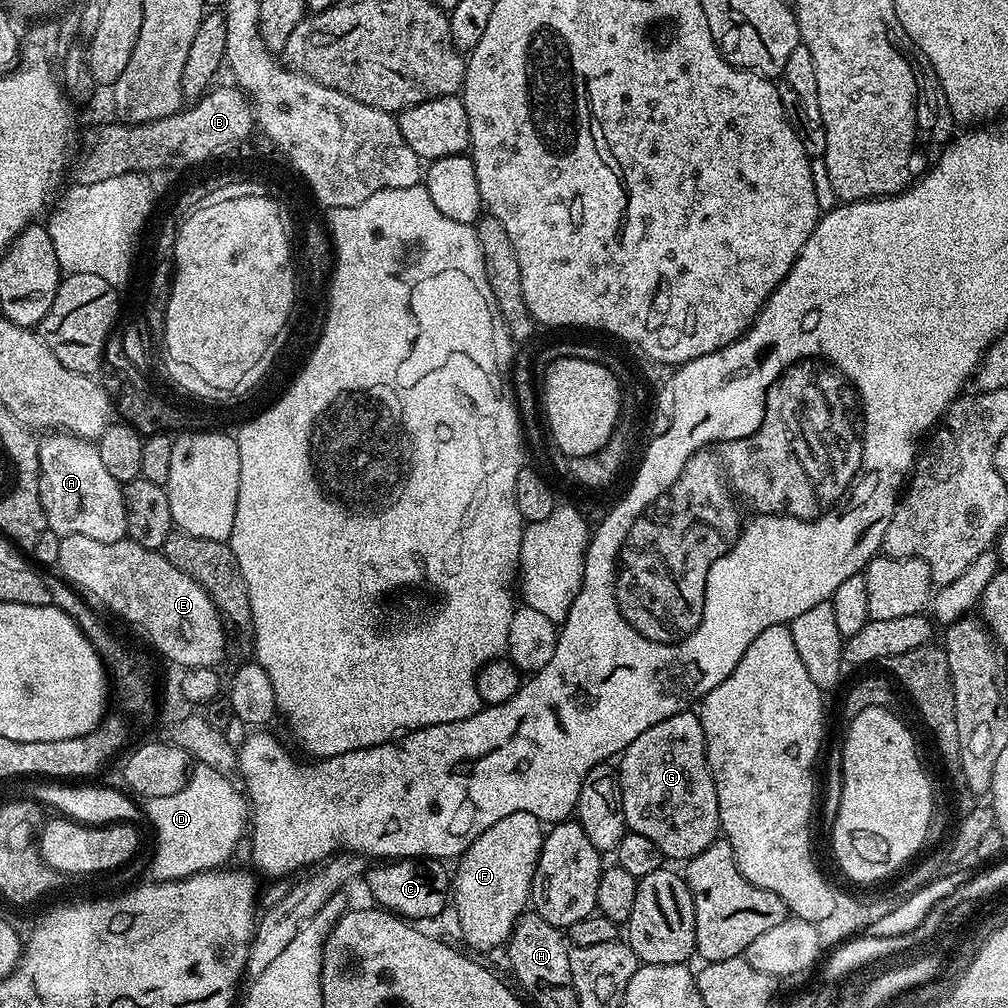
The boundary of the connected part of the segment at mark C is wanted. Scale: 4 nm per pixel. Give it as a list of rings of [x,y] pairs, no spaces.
[[[396,858],[391,862],[380,862],[377,868],[374,866],[369,867],[366,873],[366,881],[368,880],[368,892],[373,896],[375,903],[379,905],[379,907],[383,908],[386,912],[391,912],[393,916],[399,916],[409,922],[420,922],[416,920],[432,920],[435,916],[440,916],[444,912],[444,907],[447,909],[450,904],[450,872],[448,872],[444,867],[446,867],[445,861],[438,860],[435,858]]]

